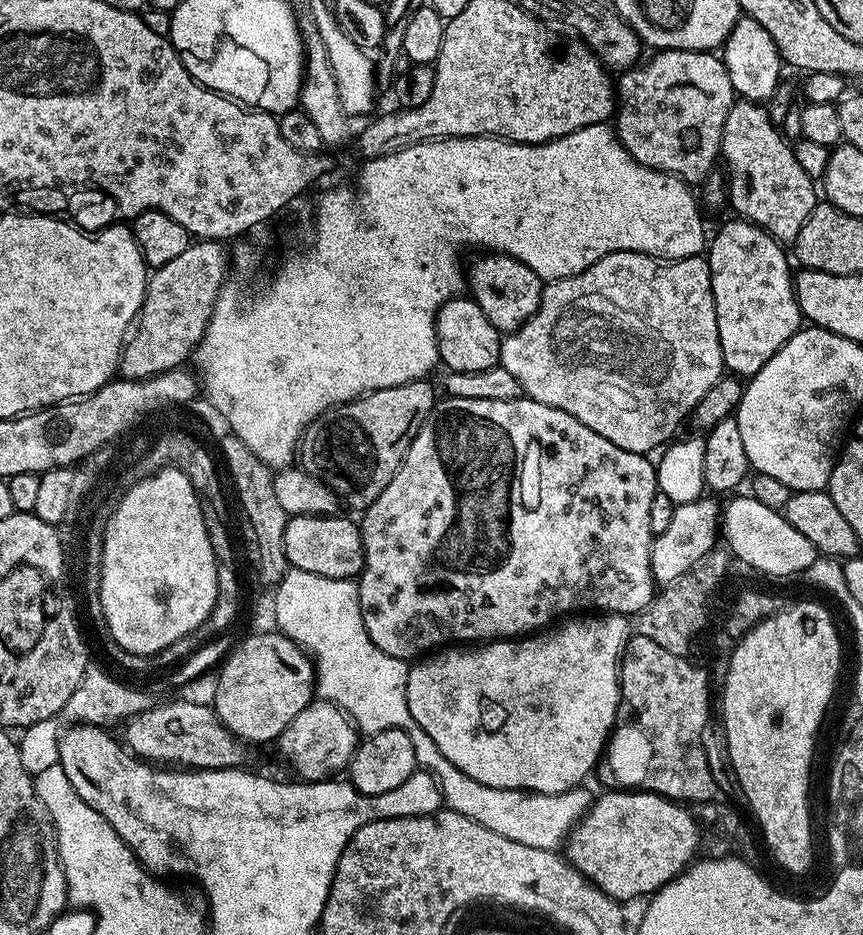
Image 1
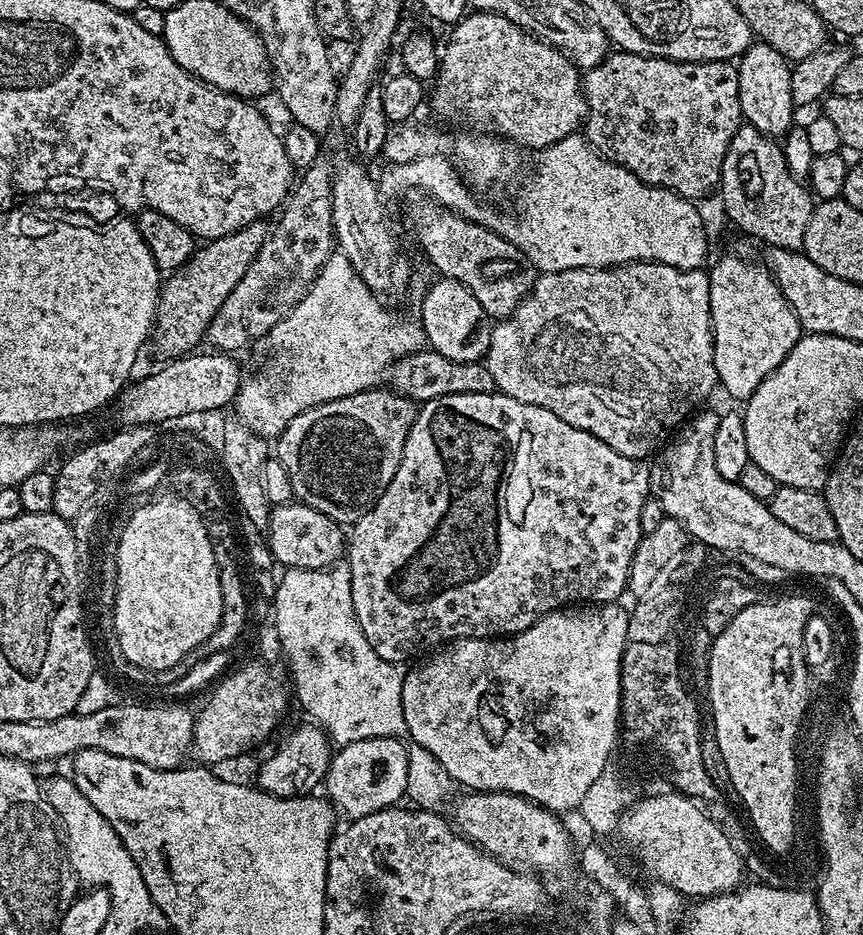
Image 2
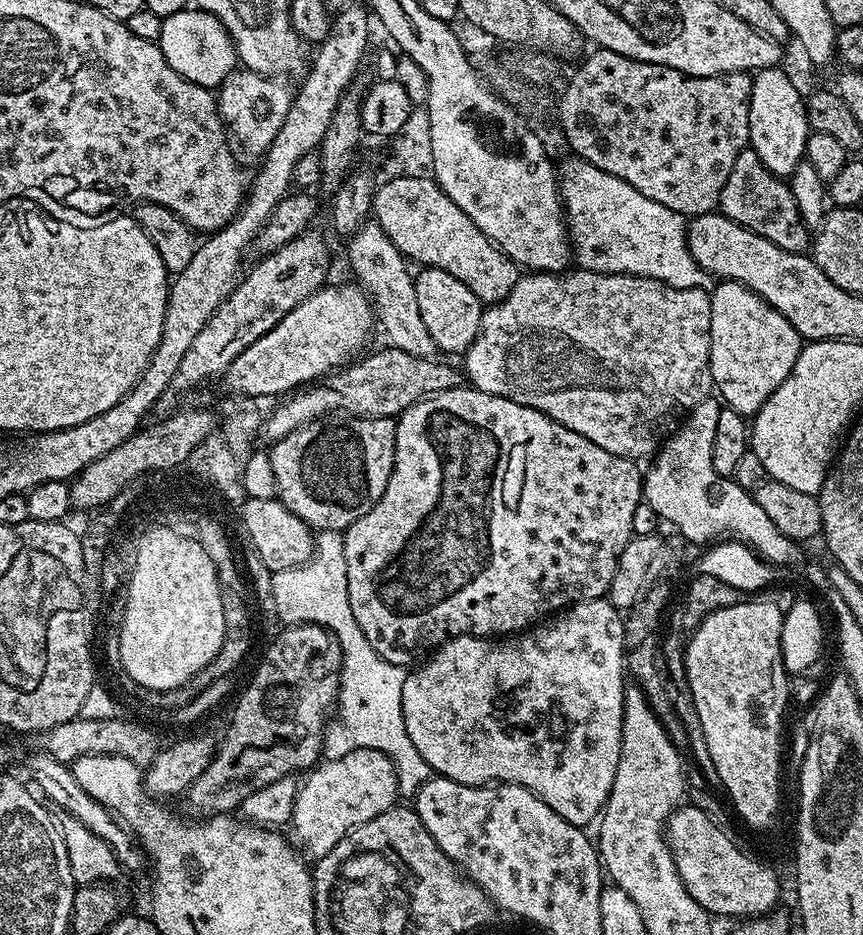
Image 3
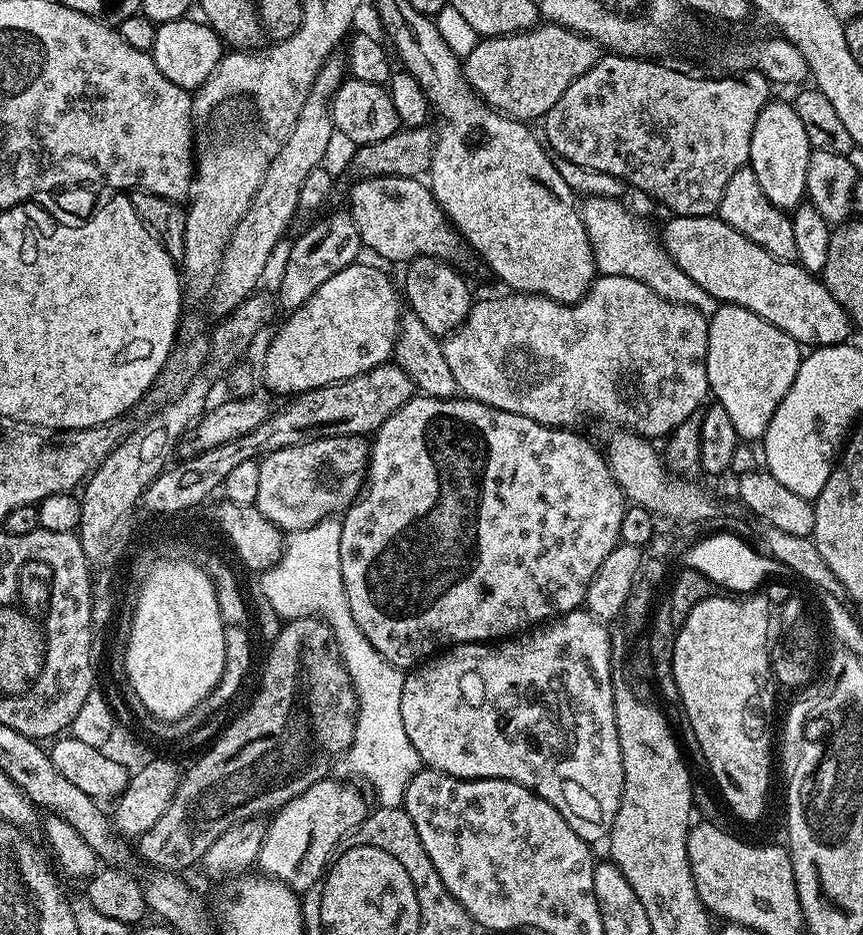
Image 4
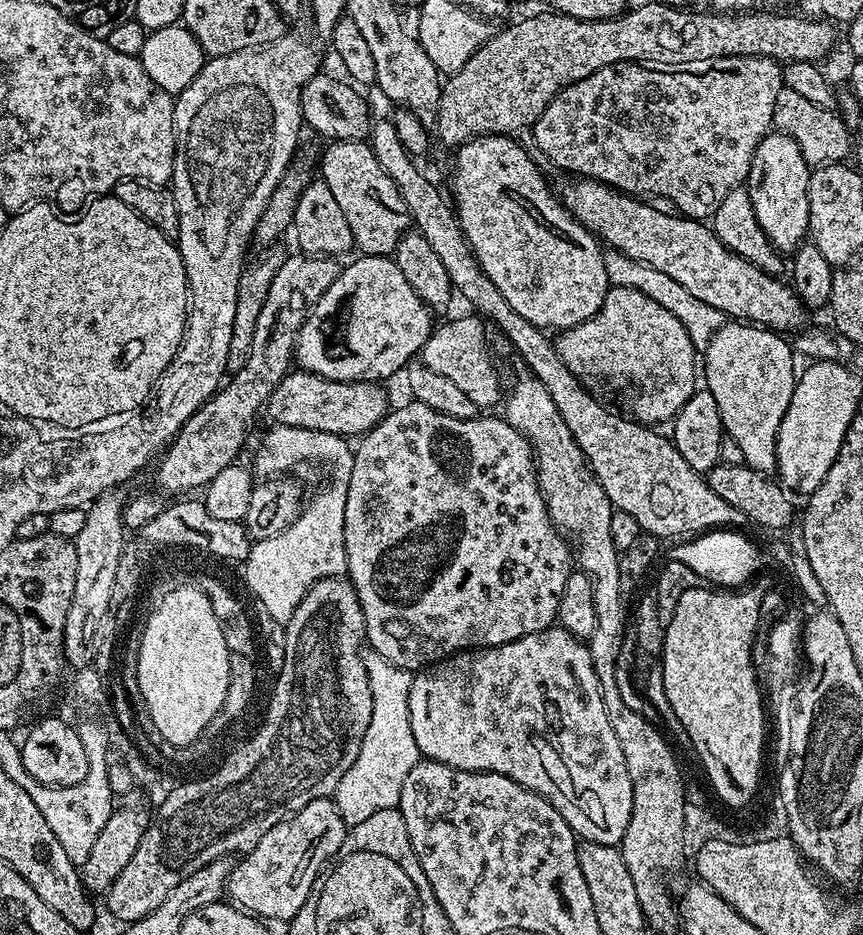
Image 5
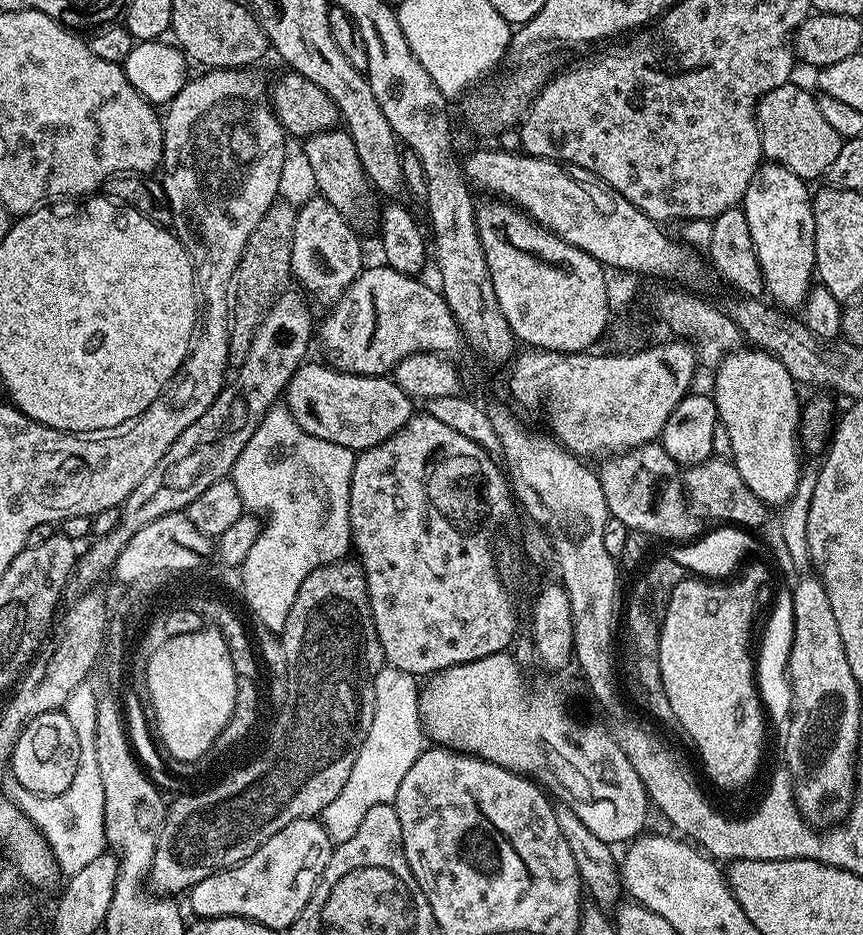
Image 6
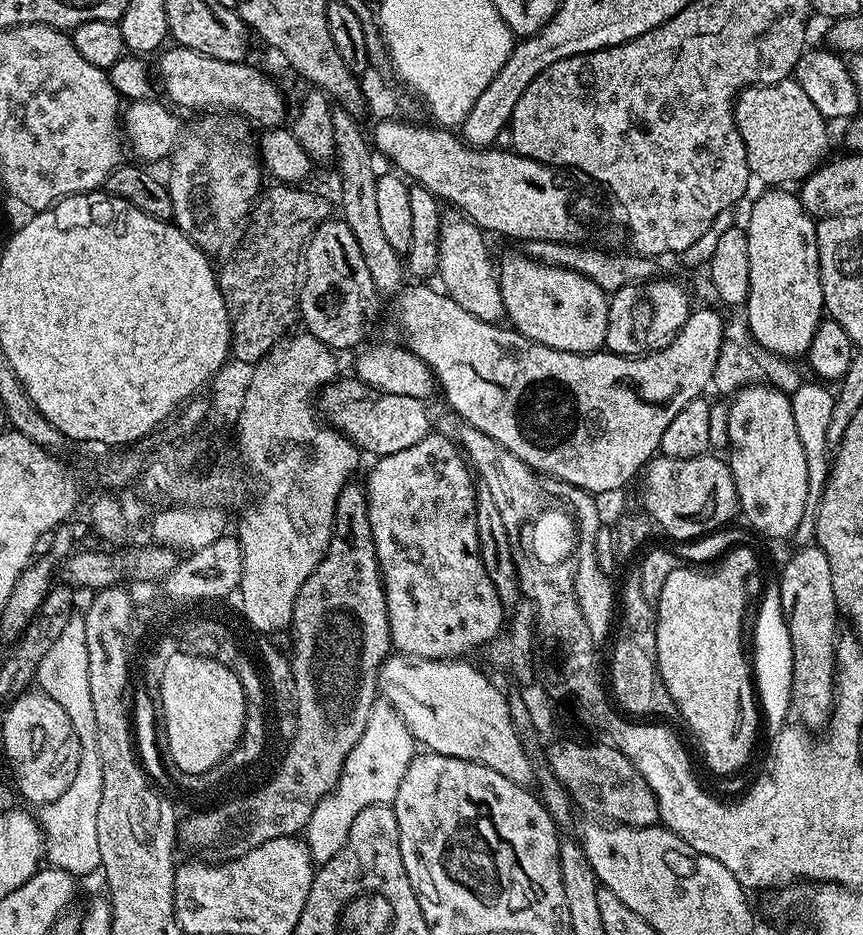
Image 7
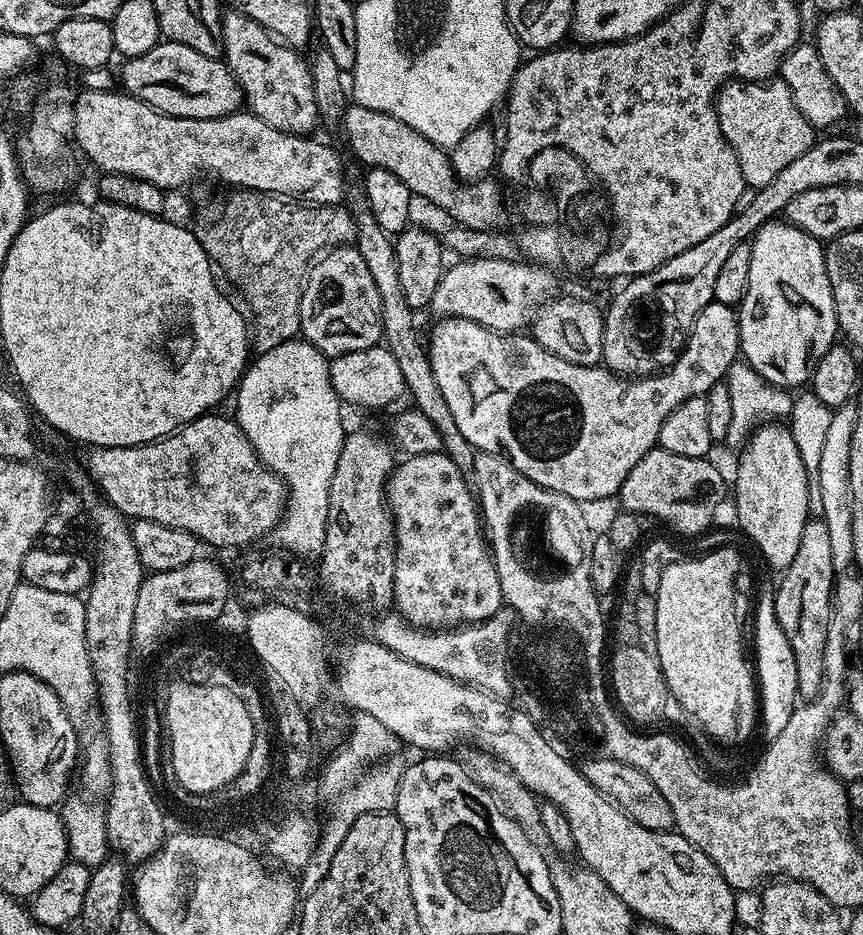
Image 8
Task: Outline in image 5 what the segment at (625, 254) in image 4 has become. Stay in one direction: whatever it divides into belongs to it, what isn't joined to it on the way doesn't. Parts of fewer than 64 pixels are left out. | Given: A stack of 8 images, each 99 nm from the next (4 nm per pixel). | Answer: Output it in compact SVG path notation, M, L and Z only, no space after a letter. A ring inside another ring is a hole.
M615 250L609 251L605 255L604 265L609 285L618 288L633 288L650 298L654 298L654 302L666 306L666 310L670 310L670 314L674 314L674 318L678 318L684 323L697 350L707 348L712 335L726 322L725 316L718 310L714 310L714 306L706 306L706 302L694 298L694 294L690 294L690 290L686 290L686 286L674 282L674 278L670 278L670 274L662 274L662 270L654 270L650 266L632 260L629 256L624 256Z

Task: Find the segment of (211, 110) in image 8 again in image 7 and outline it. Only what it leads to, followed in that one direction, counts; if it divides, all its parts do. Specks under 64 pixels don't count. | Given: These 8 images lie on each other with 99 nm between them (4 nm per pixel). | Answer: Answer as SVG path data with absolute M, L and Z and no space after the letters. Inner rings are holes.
M165 47L159 53L160 61L157 62L156 68L154 64L154 72L158 77L159 87L160 84L164 87L165 94L177 104L177 109L197 108L197 113L200 114L209 110L239 114L249 121L257 120L264 130L279 128L285 123L289 112L284 105L284 96L280 93L279 86L270 77L263 76L258 69L251 68L248 62L222 62L218 58L203 56L189 48L171 47Z

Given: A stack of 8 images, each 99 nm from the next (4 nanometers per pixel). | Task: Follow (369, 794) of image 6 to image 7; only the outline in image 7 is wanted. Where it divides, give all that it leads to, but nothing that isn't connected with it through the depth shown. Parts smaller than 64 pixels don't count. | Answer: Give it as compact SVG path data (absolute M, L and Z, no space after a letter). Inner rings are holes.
M377 699L376 705L370 710L370 722L366 722L366 730L362 738L358 738L358 746L350 750L334 790L326 794L318 806L314 806L314 814L310 814L310 822L302 833L317 865L330 862L330 858L342 850L354 818L358 818L366 806L391 804L396 799L398 786L402 786L402 774L406 774L406 766L410 766L417 752L418 745L406 722L402 722L387 700Z

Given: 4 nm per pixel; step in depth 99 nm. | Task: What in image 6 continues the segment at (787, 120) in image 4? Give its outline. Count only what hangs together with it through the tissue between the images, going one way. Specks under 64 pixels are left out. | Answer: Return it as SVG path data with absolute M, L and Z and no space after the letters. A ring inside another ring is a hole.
M764 162L756 169L754 178L750 178L742 201L767 295L772 295L771 303L780 310L799 309L814 284L814 214L808 188L788 168Z

